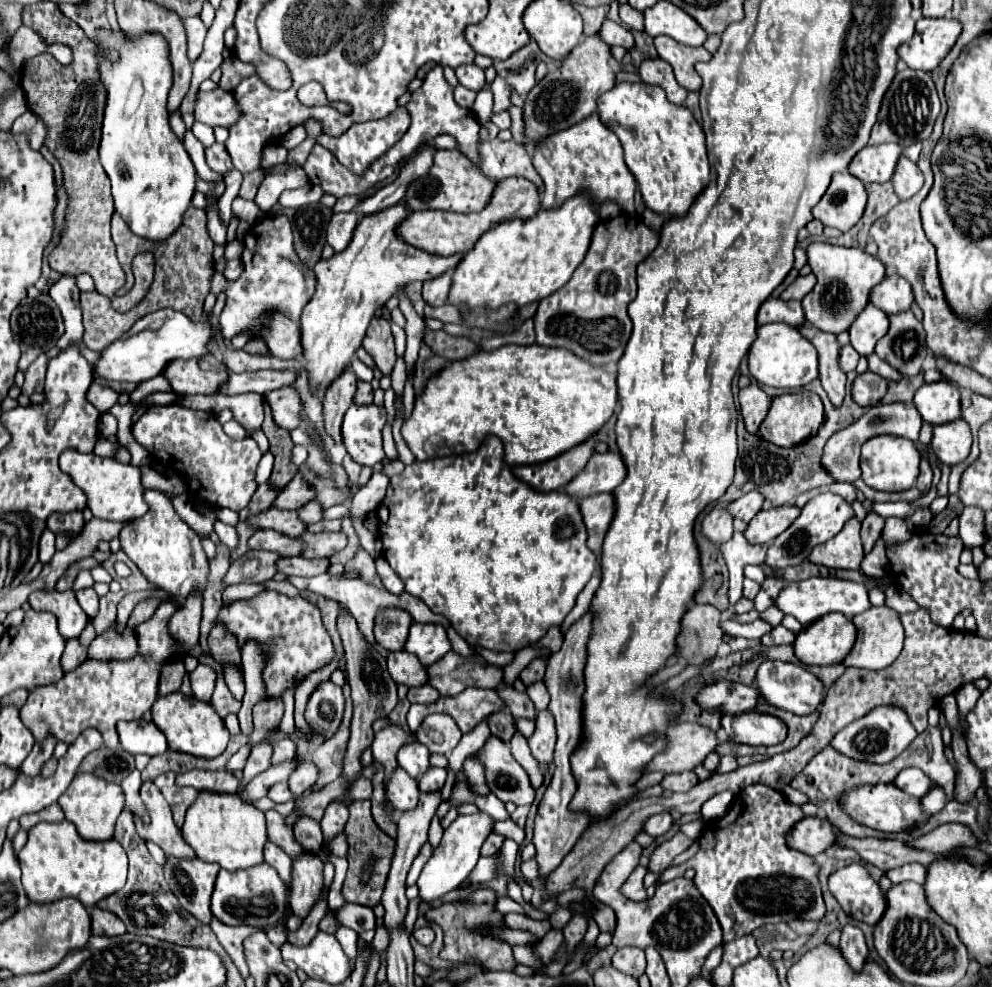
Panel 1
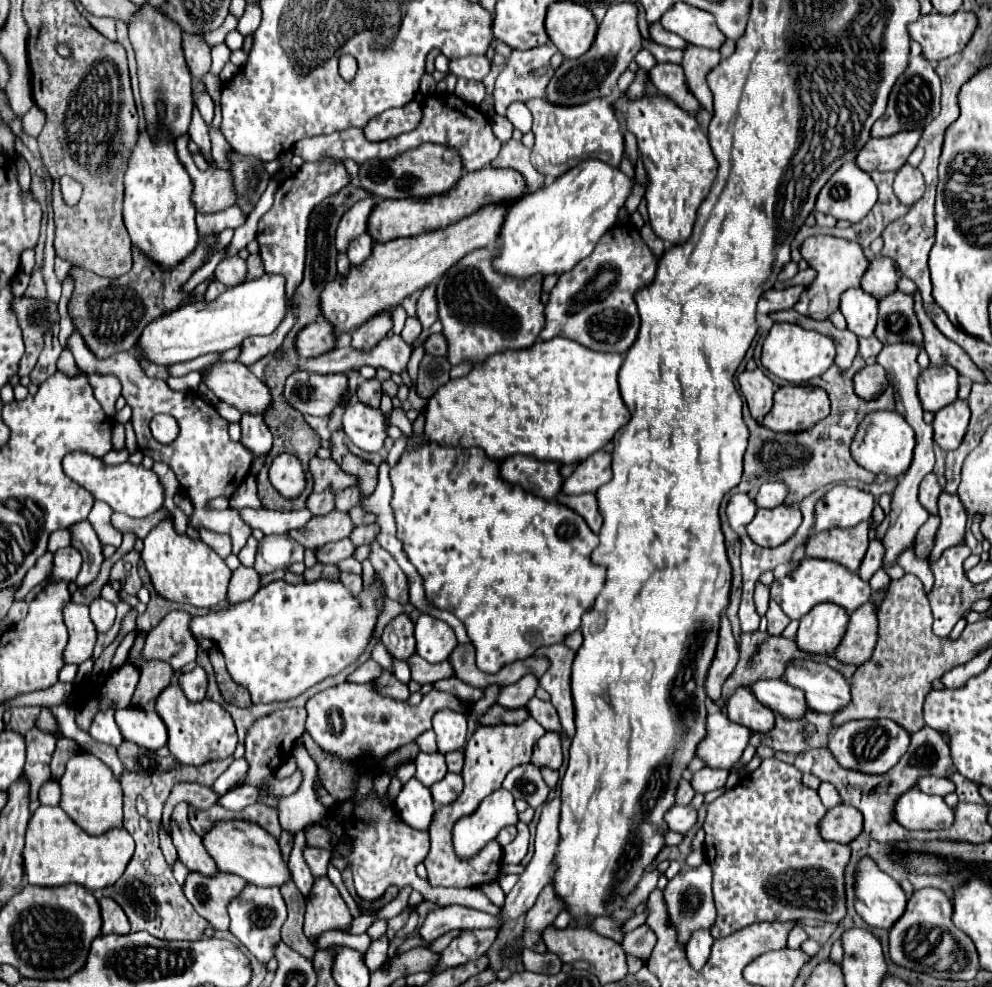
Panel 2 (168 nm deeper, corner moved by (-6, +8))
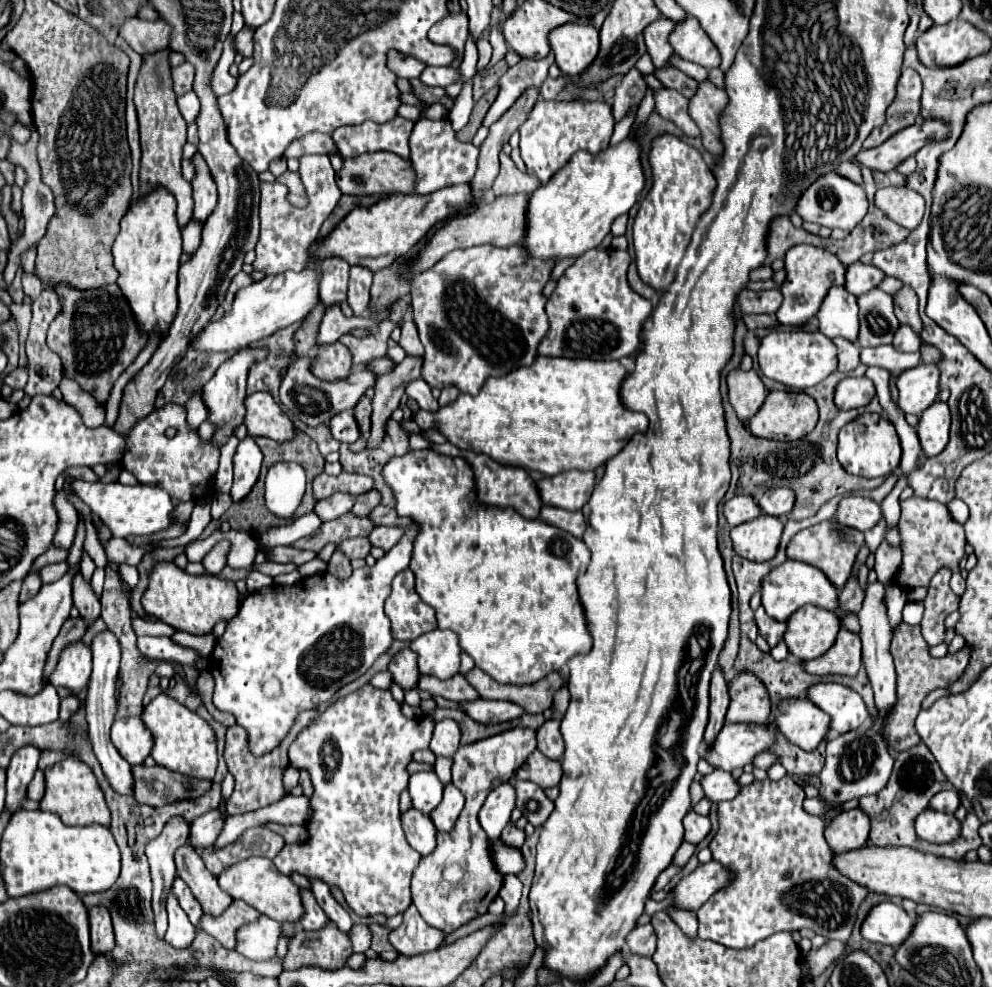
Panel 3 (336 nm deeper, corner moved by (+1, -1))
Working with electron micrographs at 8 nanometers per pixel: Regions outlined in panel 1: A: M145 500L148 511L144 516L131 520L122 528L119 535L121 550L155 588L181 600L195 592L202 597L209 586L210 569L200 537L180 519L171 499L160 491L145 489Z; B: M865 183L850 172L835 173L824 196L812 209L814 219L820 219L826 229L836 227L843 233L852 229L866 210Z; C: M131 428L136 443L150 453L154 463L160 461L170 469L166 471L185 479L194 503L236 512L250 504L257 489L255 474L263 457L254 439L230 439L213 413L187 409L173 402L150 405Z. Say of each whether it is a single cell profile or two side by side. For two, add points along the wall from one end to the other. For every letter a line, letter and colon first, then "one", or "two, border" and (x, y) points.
A: one
B: one
C: one

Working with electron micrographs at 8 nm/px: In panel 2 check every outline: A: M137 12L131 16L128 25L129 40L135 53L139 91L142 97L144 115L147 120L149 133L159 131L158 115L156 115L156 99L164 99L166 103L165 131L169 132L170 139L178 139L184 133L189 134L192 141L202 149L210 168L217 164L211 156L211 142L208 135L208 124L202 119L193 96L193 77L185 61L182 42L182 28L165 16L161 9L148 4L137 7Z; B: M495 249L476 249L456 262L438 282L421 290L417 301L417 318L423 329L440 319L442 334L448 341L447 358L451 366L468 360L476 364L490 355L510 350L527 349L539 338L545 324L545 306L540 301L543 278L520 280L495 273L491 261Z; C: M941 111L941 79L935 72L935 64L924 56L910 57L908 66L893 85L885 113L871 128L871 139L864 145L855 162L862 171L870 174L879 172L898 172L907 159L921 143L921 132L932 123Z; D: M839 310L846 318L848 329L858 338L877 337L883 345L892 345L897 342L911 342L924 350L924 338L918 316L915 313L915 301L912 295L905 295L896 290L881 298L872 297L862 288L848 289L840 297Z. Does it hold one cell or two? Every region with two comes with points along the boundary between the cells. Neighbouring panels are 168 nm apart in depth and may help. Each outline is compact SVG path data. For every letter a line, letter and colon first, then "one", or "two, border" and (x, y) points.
A: two, border (194, 103), (191, 117), (187, 131)
B: two, border (437, 282), (435, 296), (439, 318)
C: two, border (920, 132), (918, 130), (904, 130), (889, 136), (871, 137)
D: two, border (878, 300), (877, 318), (874, 335)

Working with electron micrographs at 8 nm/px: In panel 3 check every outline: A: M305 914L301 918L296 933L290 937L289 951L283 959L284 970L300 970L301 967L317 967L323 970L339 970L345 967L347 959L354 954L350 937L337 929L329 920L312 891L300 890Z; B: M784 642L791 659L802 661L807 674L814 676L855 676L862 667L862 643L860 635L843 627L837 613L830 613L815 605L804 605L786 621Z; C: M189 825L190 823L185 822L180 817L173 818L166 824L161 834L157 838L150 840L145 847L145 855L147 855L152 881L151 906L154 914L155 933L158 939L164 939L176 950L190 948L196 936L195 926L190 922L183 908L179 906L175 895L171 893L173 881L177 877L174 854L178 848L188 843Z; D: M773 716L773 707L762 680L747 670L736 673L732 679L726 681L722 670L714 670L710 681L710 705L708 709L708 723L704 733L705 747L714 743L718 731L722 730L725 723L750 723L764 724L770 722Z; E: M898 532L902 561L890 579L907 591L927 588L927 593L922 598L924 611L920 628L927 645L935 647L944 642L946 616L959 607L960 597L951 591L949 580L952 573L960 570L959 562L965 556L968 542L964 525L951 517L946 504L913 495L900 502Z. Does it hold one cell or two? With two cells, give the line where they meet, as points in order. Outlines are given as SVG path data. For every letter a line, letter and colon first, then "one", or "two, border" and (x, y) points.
A: two, border (329, 920), (320, 929), (298, 929)
B: two, border (842, 626), (828, 649), (818, 657), (802, 661)
C: two, border (170, 891), (165, 898), (167, 926), (164, 938)
D: two, border (728, 681), (729, 703), (725, 712), (726, 722)
E: two, border (952, 572), (947, 567), (942, 567), (930, 579), (928, 587)

